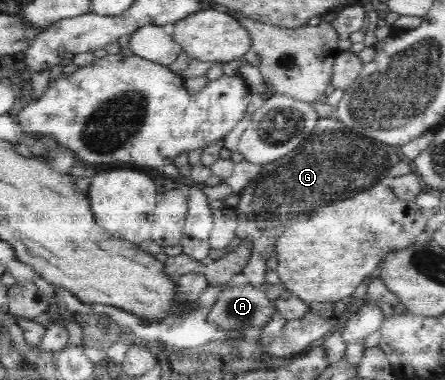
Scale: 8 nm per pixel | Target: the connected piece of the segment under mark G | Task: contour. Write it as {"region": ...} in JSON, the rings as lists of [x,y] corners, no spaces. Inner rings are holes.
{"region":[[[320,118],[308,140],[283,158],[264,164],[261,172],[239,192],[241,201],[235,210],[237,232],[225,248],[211,249],[207,260],[221,259],[233,248],[247,242],[250,244],[250,257],[243,273],[249,284],[264,285],[268,269],[265,264],[274,252],[276,239],[285,234],[283,228],[293,224],[293,220],[301,220],[305,214],[311,216],[323,206],[356,196],[357,192],[364,192],[385,181],[389,168],[399,162],[397,151],[395,145],[351,133],[337,119]]]}

